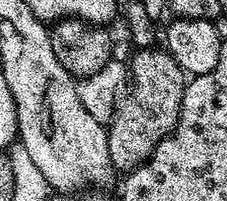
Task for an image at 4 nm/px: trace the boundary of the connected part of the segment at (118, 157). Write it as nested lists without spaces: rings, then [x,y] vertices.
[[[137,48],[135,52],[130,60],[130,84],[117,100],[112,120],[106,126],[110,163],[120,175],[127,175],[144,164],[158,143],[172,134],[182,111],[186,84],[184,69],[178,67],[178,63],[163,48]]]

